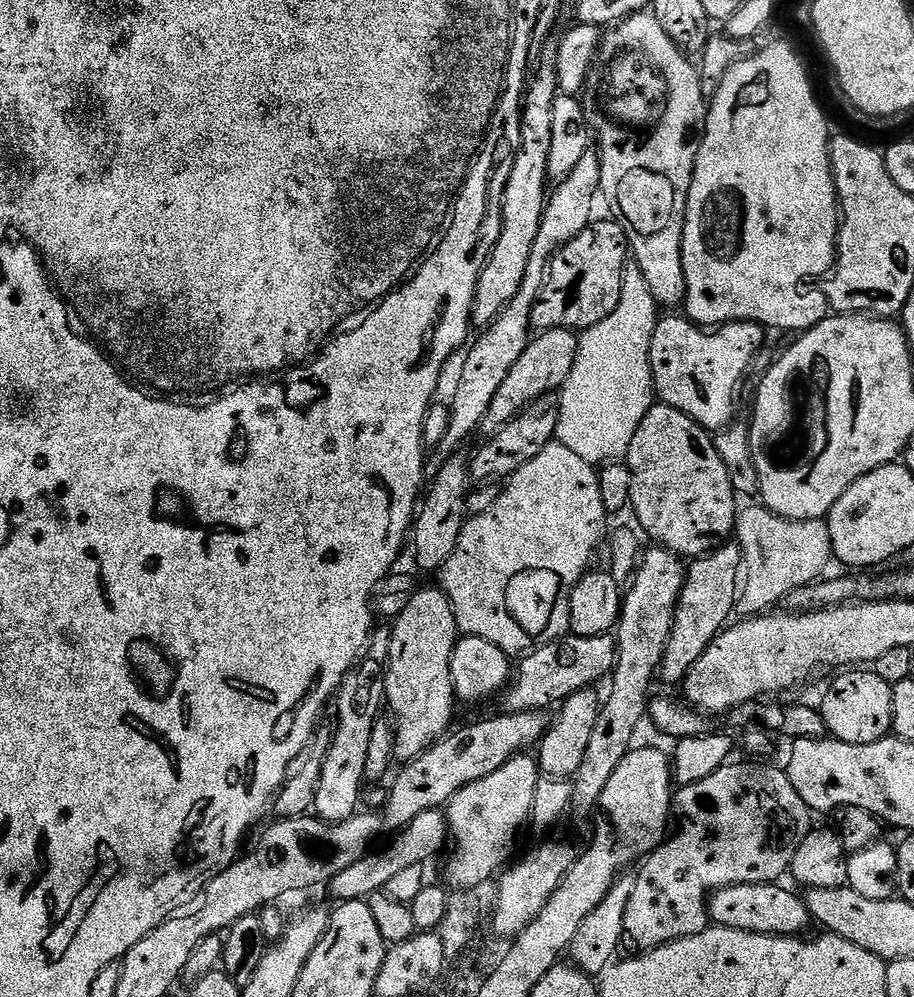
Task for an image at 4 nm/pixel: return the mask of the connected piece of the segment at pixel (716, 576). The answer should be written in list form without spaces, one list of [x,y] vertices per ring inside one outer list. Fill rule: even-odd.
[[[736,542],[725,543],[715,552],[693,559],[687,565],[682,594],[676,603],[674,626],[670,630],[670,638],[658,669],[661,681],[664,679],[666,683],[676,685],[683,682],[710,642],[714,642],[714,638],[724,631],[736,611],[741,575],[740,545]]]

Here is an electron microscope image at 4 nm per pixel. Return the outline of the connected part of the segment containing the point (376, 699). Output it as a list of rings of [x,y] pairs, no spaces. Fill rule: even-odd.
[[[380,625],[369,637],[365,658],[345,677],[336,696],[338,726],[321,759],[319,782],[315,792],[315,815],[328,823],[340,823],[354,816],[359,809],[360,794],[365,785],[365,766],[374,724],[381,717],[385,702],[385,678],[392,629]]]

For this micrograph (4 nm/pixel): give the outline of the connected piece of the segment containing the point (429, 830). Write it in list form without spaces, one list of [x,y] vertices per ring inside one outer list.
[[[439,808],[426,810],[426,814],[418,814],[414,822],[410,822],[405,828],[400,829],[391,837],[389,844],[384,844],[380,849],[369,851],[368,855],[362,857],[354,866],[342,870],[330,882],[330,889],[337,897],[337,901],[363,900],[367,901],[369,896],[375,892],[385,891],[403,872],[408,872],[411,868],[416,868],[419,864],[424,864],[427,860],[432,860],[440,851],[443,853],[450,844],[450,833],[448,822],[440,822],[445,813]]]

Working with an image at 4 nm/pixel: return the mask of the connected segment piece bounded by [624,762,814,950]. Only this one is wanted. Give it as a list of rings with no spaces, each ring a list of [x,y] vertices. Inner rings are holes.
[[[729,762],[723,768],[719,768],[710,778],[702,778],[702,782],[694,782],[690,786],[680,788],[674,796],[674,816],[678,821],[680,819],[680,829],[673,831],[665,839],[664,843],[646,857],[639,865],[640,872],[635,873],[636,881],[634,890],[630,894],[630,902],[626,902],[626,918],[624,919],[624,934],[630,941],[632,939],[633,949],[647,950],[650,948],[660,948],[663,944],[668,944],[672,940],[681,940],[687,936],[698,934],[702,929],[709,927],[710,917],[708,915],[708,905],[706,897],[717,888],[724,888],[728,884],[771,884],[781,879],[780,875],[787,873],[792,867],[792,859],[806,834],[813,831],[814,813],[811,808],[802,802],[798,790],[790,782],[787,771],[783,767],[771,768],[768,762],[748,762],[752,764],[735,764]]]

